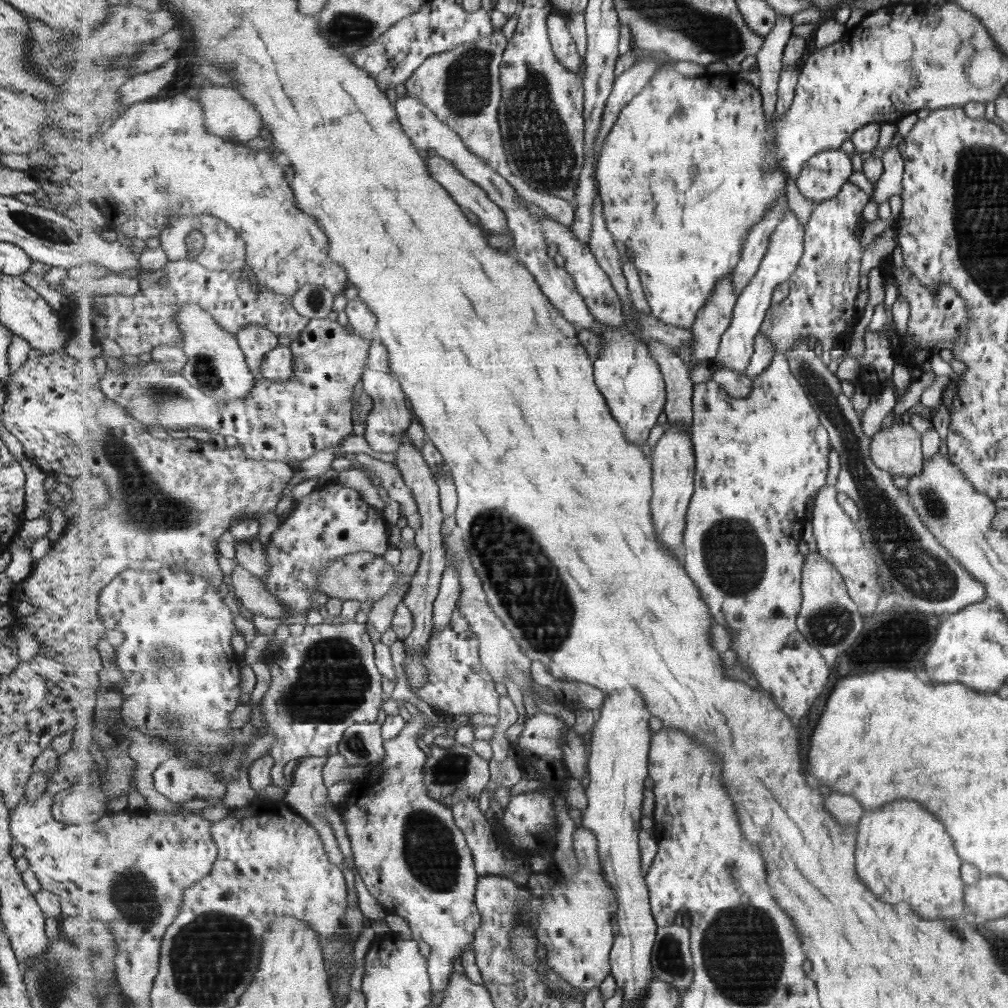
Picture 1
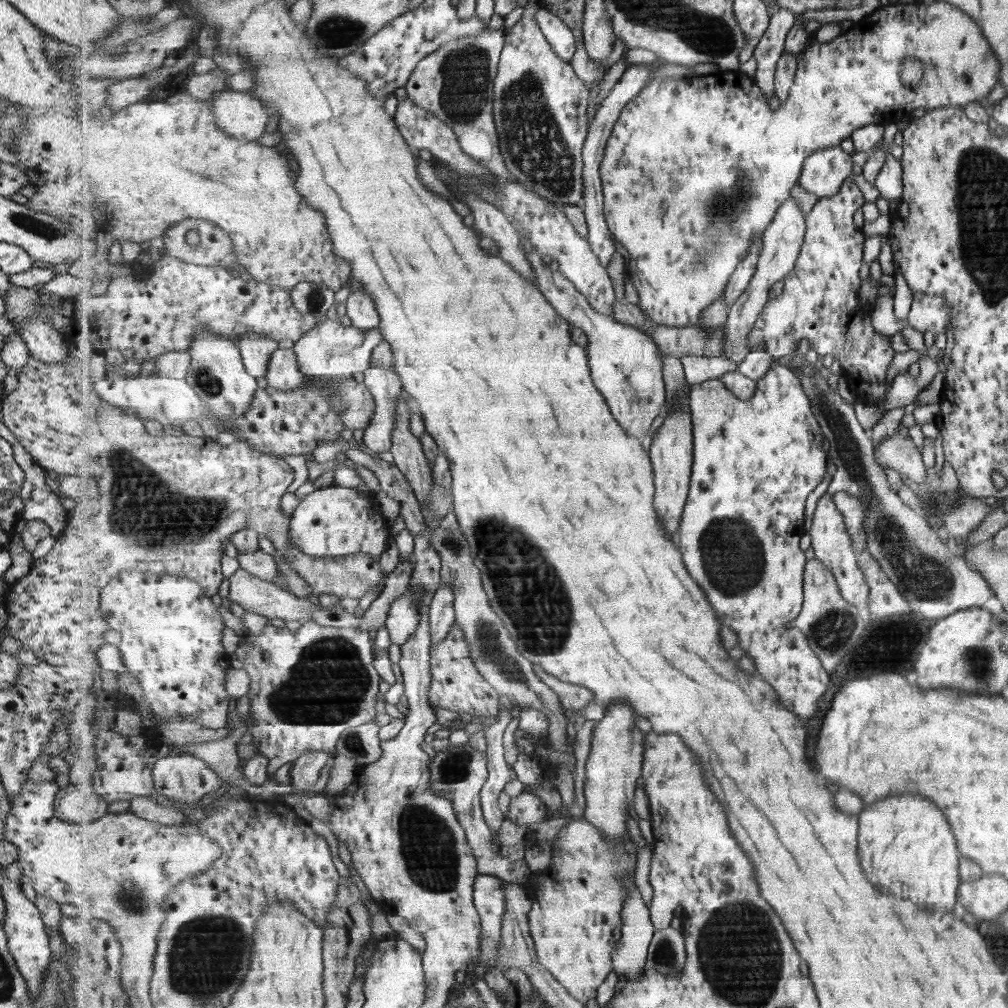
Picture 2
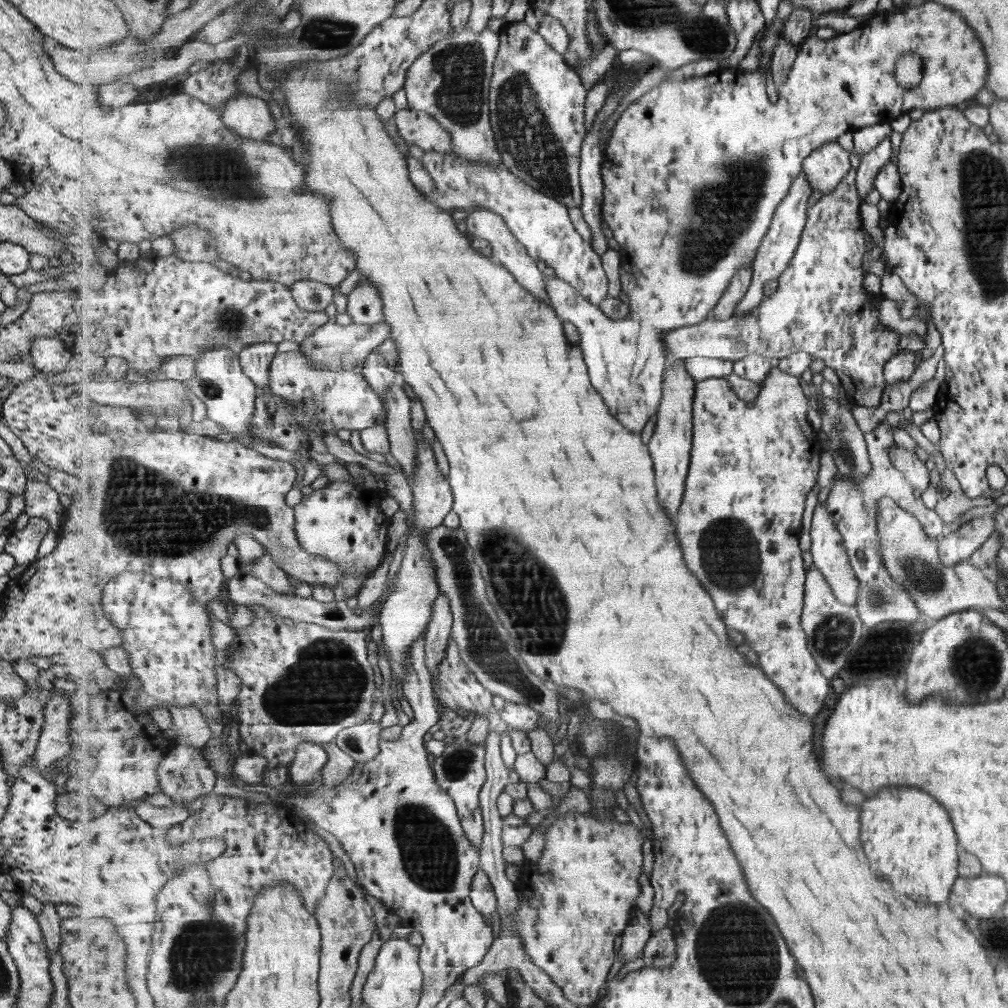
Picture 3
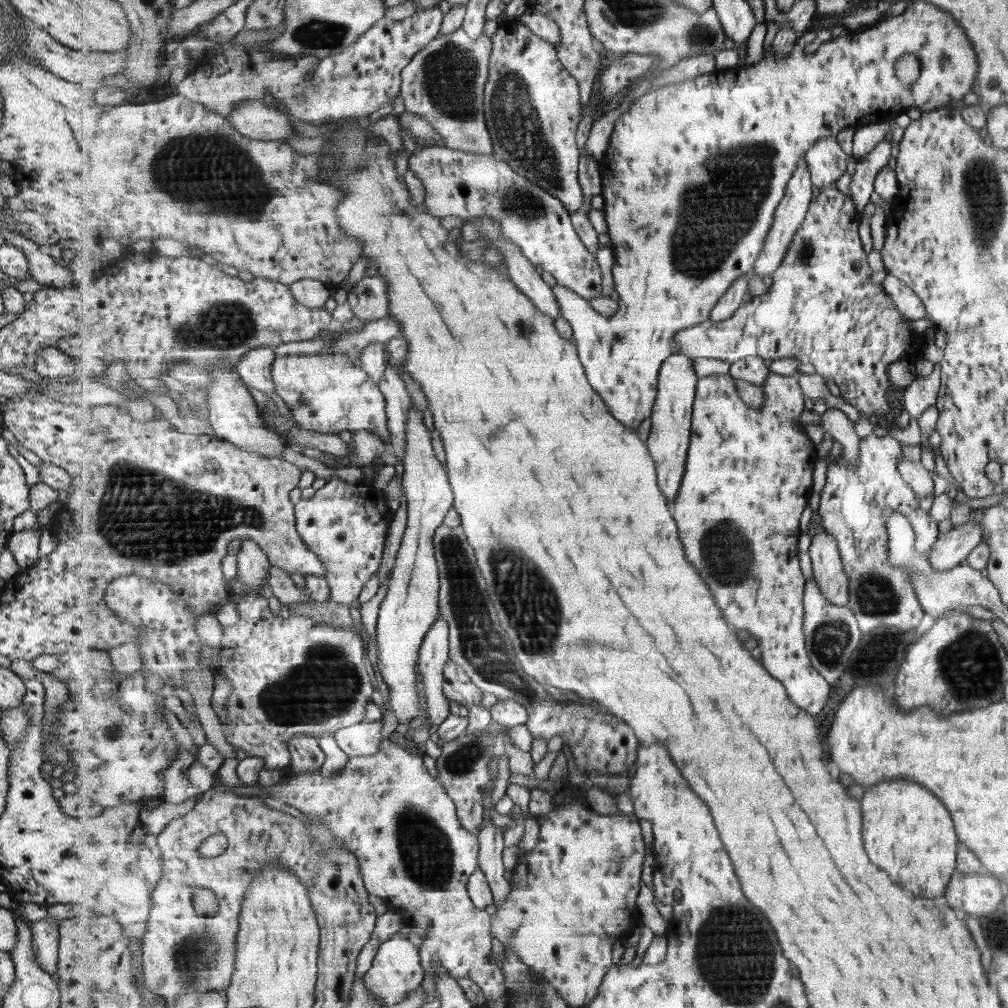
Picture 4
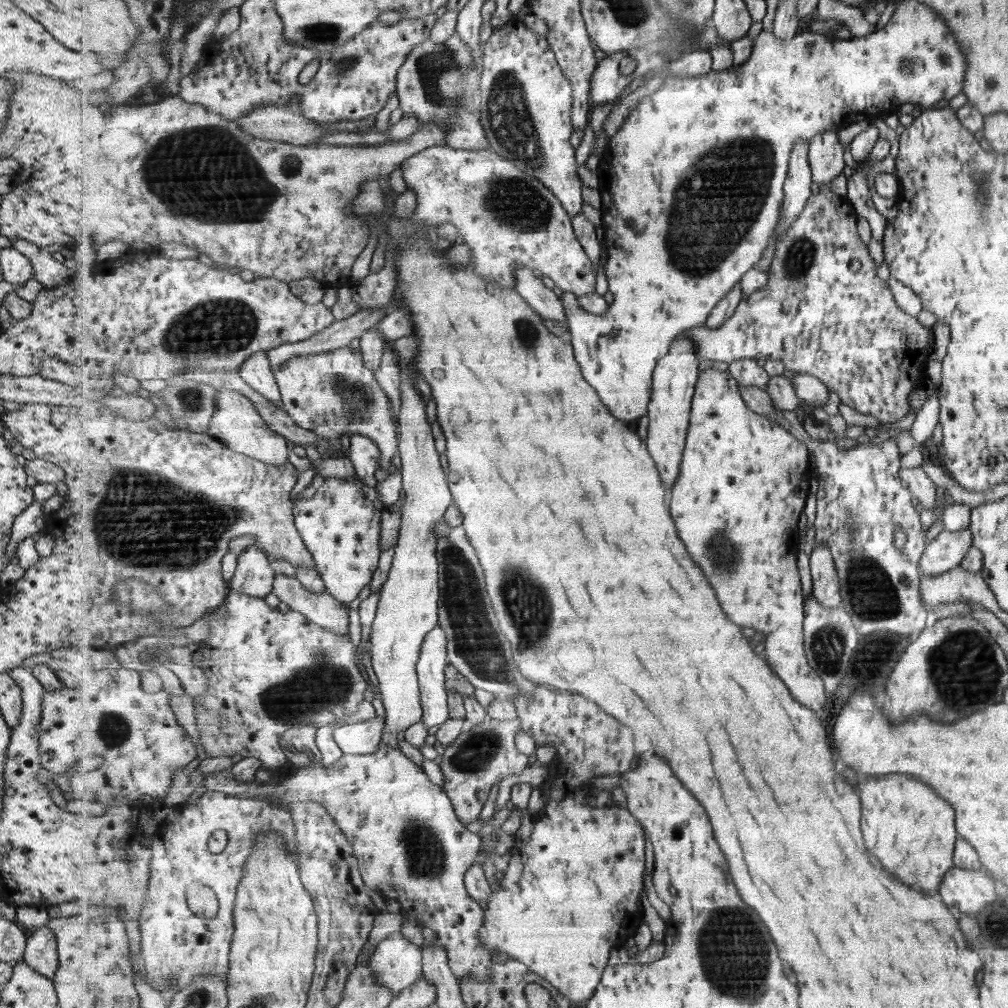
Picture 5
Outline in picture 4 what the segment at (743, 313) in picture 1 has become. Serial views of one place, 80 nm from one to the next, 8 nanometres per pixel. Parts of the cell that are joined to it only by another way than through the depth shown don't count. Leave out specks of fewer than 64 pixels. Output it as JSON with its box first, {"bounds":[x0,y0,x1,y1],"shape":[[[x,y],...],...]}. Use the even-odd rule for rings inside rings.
{"bounds":[754,156,813,277],"shape":[[[807,156],[799,159],[799,165],[795,170],[795,175],[791,178],[787,185],[786,196],[775,213],[775,220],[772,224],[769,236],[764,244],[764,250],[755,261],[754,271],[759,277],[773,276],[776,271],[779,271],[783,265],[784,258],[791,243],[794,242],[794,236],[798,234],[798,230],[802,227],[803,221],[806,219],[807,213],[810,211],[811,198],[813,198],[813,181],[809,165],[807,165]]]}

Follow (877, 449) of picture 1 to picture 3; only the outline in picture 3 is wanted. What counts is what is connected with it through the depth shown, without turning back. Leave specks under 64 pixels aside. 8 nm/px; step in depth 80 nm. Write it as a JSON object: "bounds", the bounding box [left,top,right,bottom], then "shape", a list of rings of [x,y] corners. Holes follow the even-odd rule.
{"bounds":[890,444,928,492],"shape":[[[894,444],[890,448],[890,459],[895,468],[904,472],[907,480],[918,492],[923,492],[928,484],[928,471],[924,465],[923,459],[915,451],[905,450],[901,446]]]}

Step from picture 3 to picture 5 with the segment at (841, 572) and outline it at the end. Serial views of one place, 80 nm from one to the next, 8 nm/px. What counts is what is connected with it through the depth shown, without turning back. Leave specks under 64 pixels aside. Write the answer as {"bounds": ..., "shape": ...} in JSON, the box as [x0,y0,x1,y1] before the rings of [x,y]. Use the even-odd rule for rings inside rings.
{"bounds":[809,545,843,607],"shape":[[[827,545],[814,547],[809,564],[813,578],[813,595],[826,607],[841,607],[843,602],[841,579],[831,548]]]}

